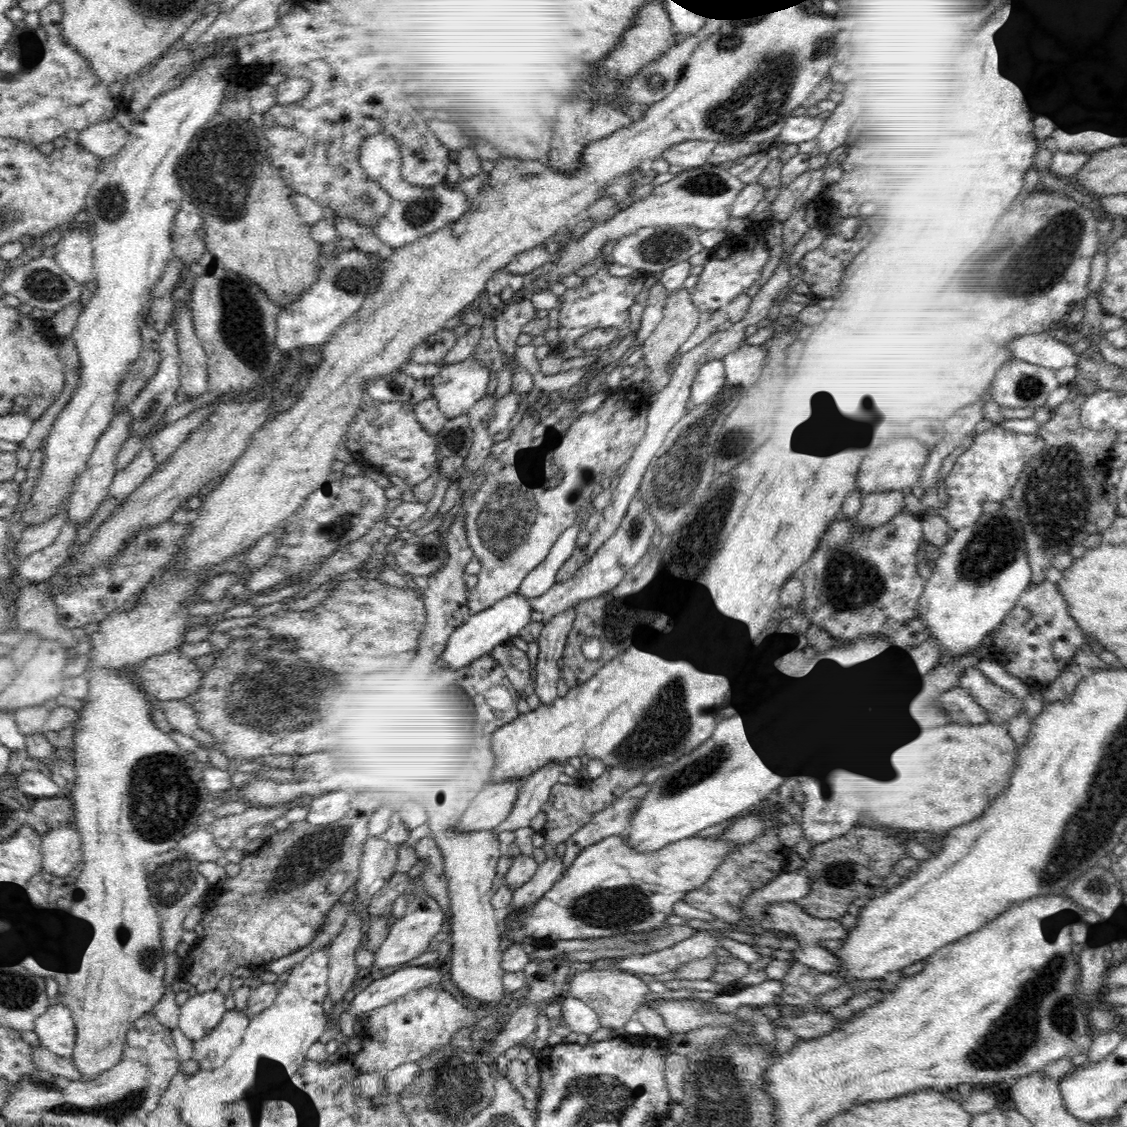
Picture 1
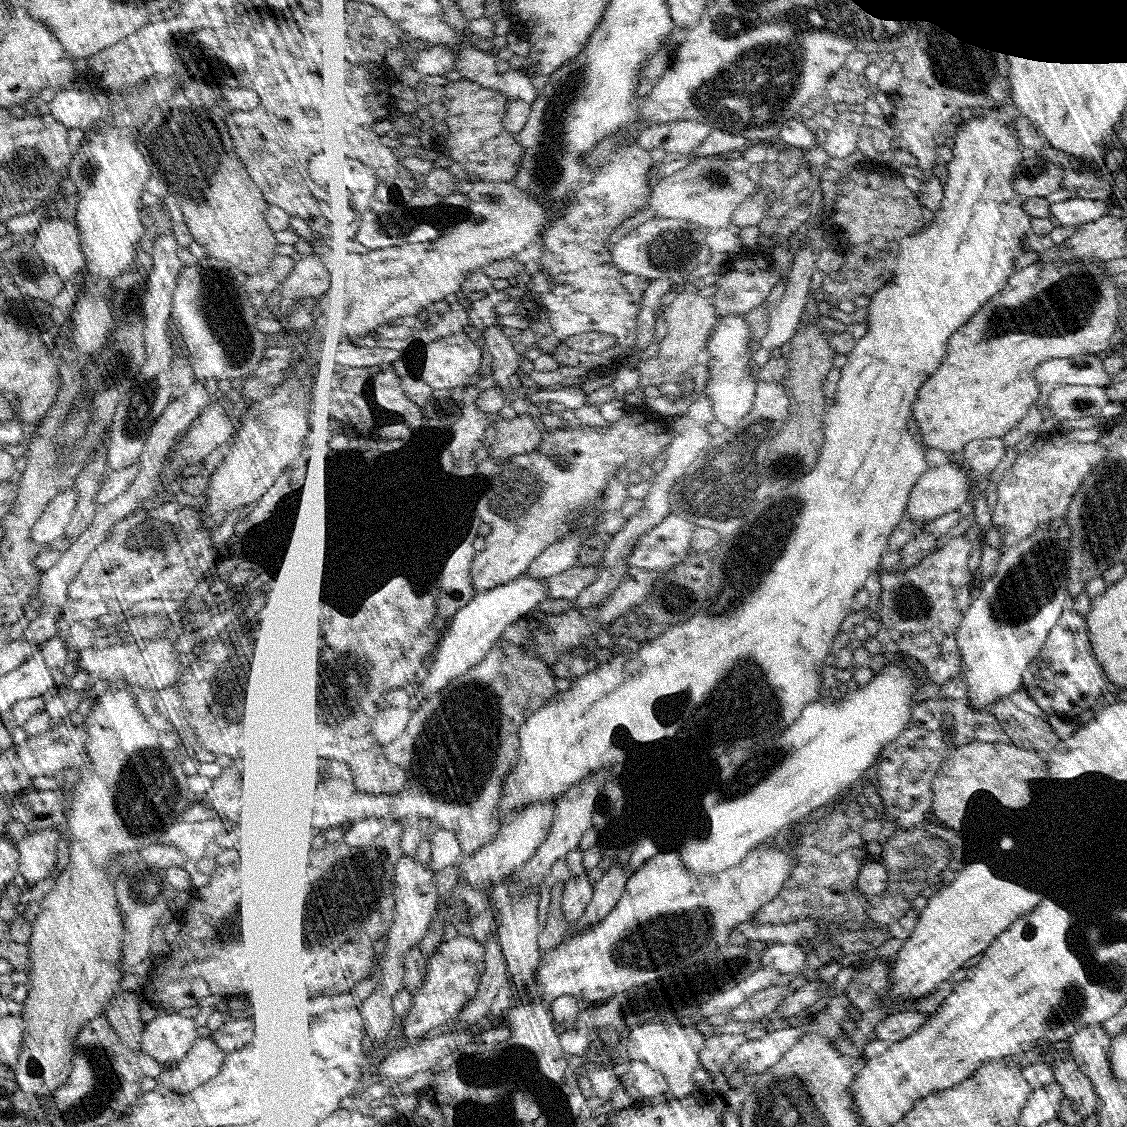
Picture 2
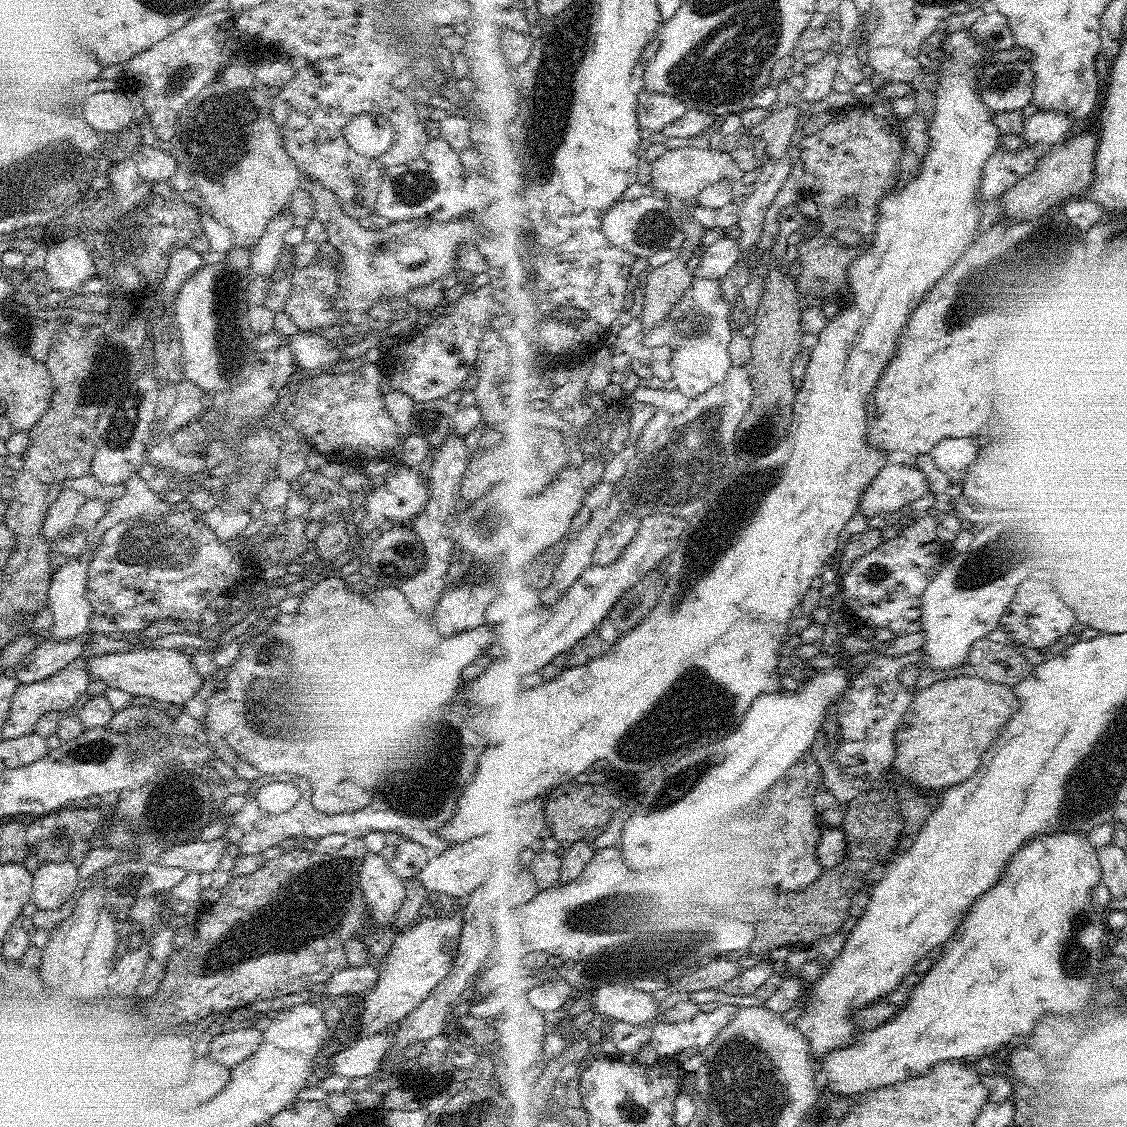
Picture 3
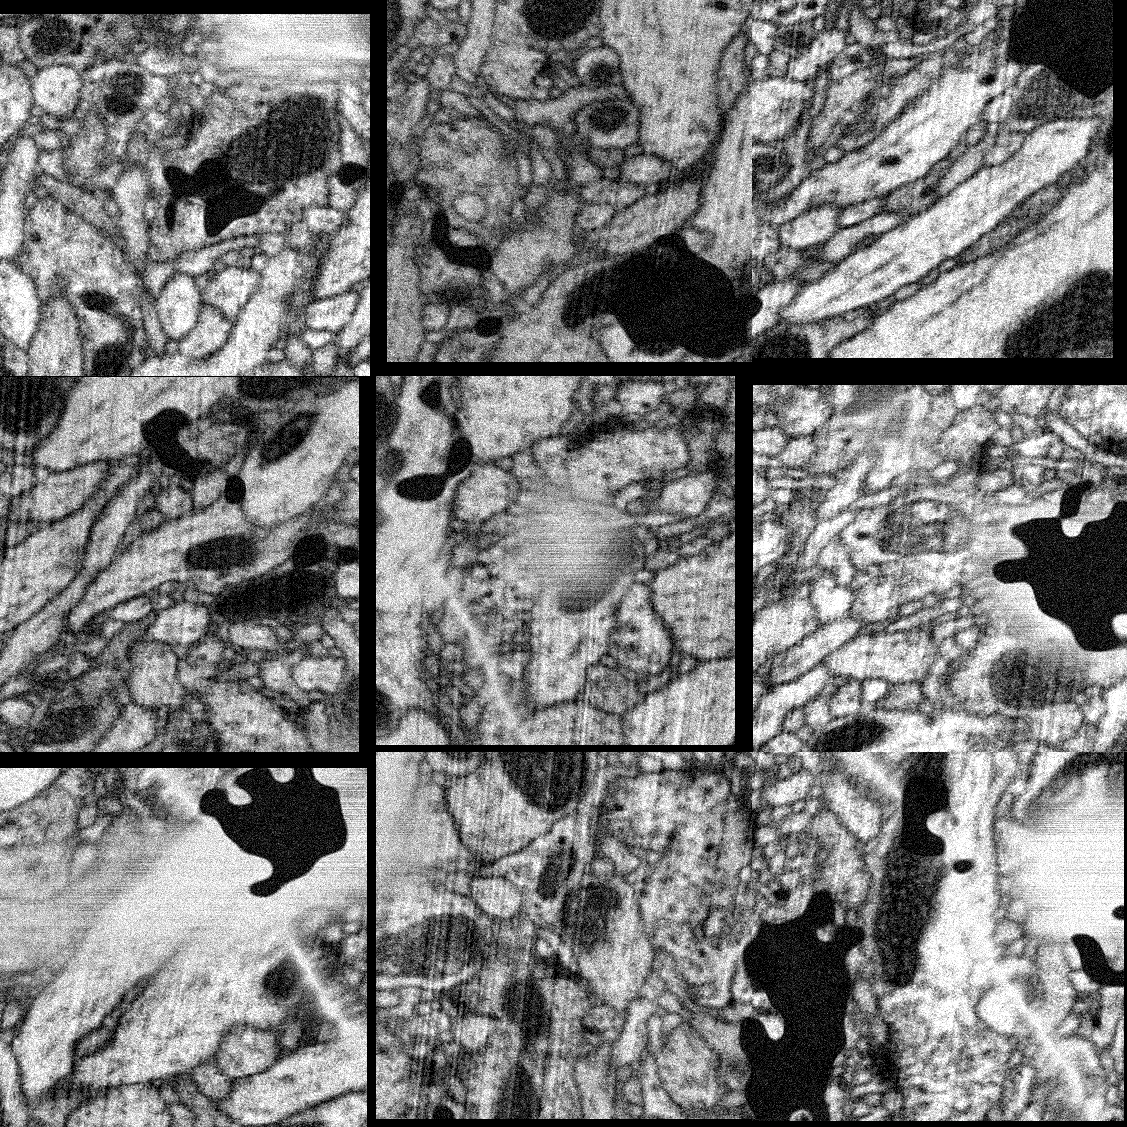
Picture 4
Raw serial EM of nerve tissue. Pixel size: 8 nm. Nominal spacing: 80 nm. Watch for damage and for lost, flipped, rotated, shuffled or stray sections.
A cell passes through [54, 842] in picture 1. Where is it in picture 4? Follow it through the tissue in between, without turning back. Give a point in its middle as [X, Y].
[57, 90]

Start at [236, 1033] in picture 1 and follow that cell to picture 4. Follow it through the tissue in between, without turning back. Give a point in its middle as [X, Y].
[213, 330]

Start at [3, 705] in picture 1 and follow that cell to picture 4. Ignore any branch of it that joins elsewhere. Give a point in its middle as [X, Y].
[775, 705]

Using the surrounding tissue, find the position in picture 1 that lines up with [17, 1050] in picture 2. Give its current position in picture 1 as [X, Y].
[66, 1044]

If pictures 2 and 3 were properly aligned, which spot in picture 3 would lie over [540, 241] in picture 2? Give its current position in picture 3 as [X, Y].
[535, 204]

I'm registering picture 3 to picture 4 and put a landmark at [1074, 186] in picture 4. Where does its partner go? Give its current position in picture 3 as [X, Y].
[672, 585]

